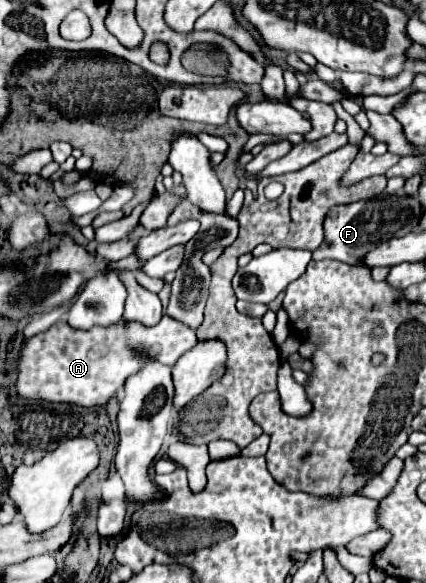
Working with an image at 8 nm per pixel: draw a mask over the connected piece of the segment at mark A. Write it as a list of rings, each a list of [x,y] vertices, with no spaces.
[[[163,316],[161,322],[151,328],[139,322],[125,324],[121,320],[119,324],[107,328],[95,326],[91,330],[75,330],[65,322],[57,322],[23,346],[17,394],[23,400],[65,402],[85,408],[105,406],[117,396],[117,390],[123,388],[125,380],[139,370],[135,348],[145,348],[157,362],[173,366],[197,342],[195,332],[171,316]]]

